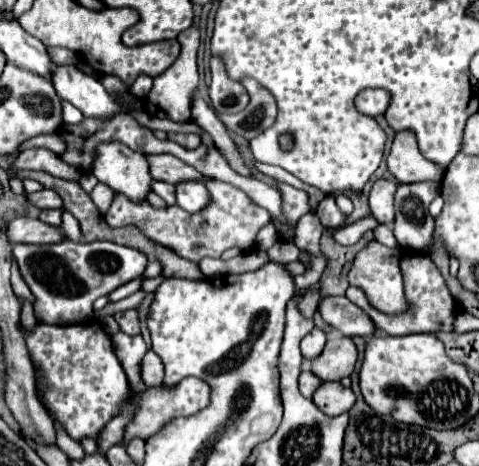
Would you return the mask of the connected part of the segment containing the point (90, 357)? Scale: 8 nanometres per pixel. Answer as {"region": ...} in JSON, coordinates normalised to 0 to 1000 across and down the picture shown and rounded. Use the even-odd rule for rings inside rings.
{"region":[[[192,685],[192,689],[171,693],[171,697],[96,697],[96,693],[79,693],[67,715],[54,715],[50,706],[46,706],[46,715],[54,723],[63,770],[67,770],[71,788],[79,788],[84,809],[88,809],[92,861],[109,878],[113,895],[134,916],[142,916],[142,933],[159,946],[167,946],[171,938],[205,938],[205,925],[213,925],[213,916],[234,895],[242,895],[242,886],[251,886],[251,869],[271,852],[271,830],[267,830],[267,818],[263,818],[263,800],[259,800],[246,766],[238,762],[234,732],[221,719],[221,710],[209,702],[209,693],[200,685]]]}

